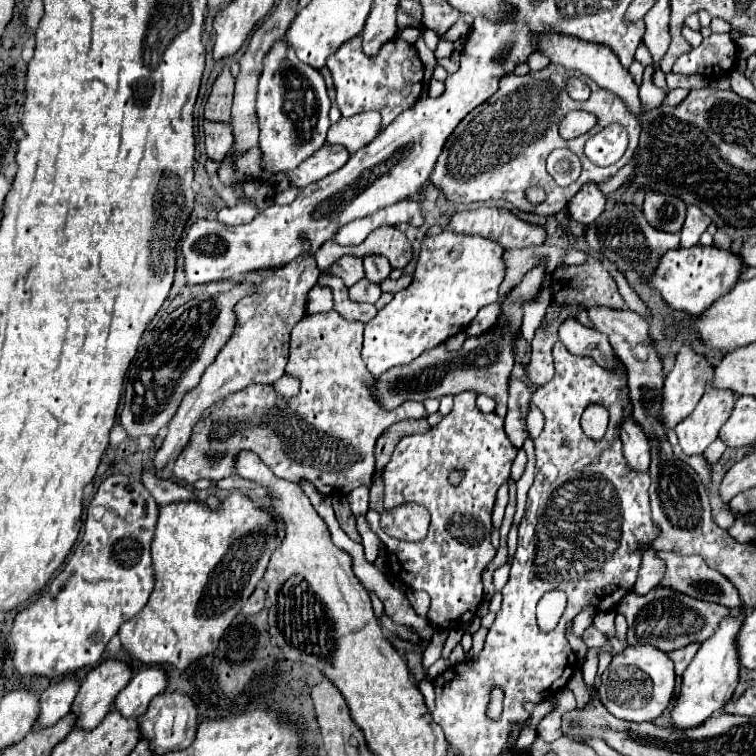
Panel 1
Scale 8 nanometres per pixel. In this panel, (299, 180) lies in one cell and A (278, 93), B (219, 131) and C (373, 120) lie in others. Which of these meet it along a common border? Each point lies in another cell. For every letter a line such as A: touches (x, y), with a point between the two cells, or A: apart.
A: touches (306, 158)
B: apart
C: touches (339, 144)

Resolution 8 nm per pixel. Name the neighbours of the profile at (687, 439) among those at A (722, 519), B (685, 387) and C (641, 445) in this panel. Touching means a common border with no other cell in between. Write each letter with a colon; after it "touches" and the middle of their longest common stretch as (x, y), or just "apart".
A: apart
B: touches (694, 408)
C: apart

